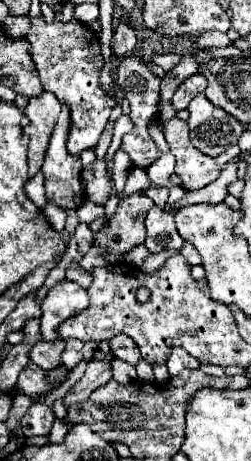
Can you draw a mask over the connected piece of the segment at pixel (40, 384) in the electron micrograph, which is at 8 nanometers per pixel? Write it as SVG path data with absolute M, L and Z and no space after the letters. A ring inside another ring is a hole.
M29 362L21 374L19 374L19 382L17 382L17 388L27 394L33 402L41 402L43 396L53 390L55 386L59 386L63 380L67 380L71 374L69 368L65 366L57 366L53 370L43 370L39 368L37 364Z

